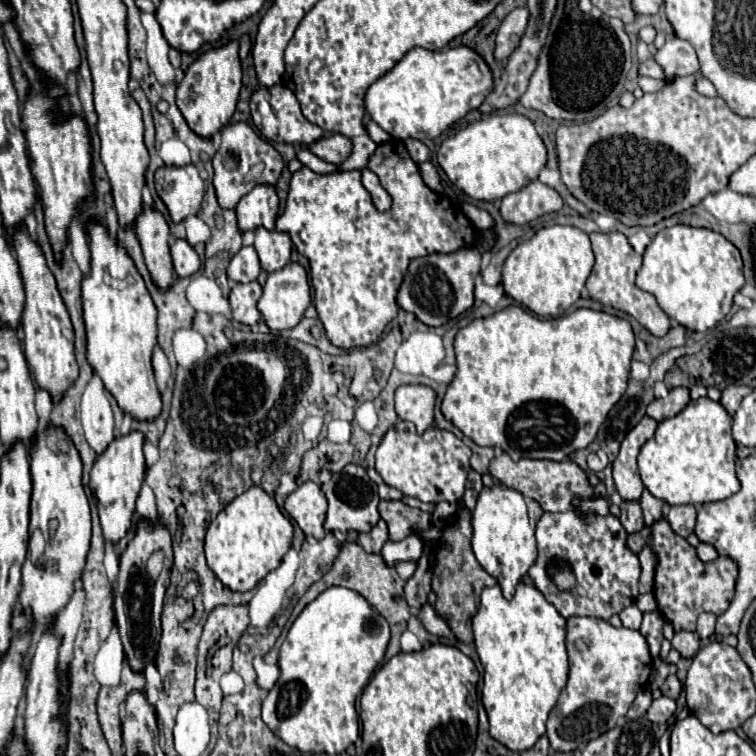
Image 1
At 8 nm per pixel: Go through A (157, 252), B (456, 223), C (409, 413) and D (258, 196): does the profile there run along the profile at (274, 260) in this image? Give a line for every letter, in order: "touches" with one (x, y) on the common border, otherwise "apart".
A: apart
B: touches (286, 233)
C: apart
D: touches (265, 228)

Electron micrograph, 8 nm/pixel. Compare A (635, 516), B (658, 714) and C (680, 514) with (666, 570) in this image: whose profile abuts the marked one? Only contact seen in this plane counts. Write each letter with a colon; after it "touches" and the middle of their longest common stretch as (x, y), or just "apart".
A: touches (638, 530)
B: apart
C: touches (674, 531)

